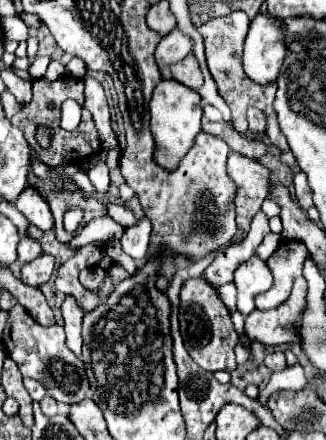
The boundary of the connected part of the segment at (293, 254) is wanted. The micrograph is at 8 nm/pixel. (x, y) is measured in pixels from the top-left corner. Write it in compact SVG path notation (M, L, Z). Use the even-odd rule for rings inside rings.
M287 239L281 241L279 249L267 259L267 265L271 267L271 273L275 277L273 287L255 299L257 309L275 309L289 297L295 277L303 273L307 255L309 251L307 247L303 247L303 243Z

